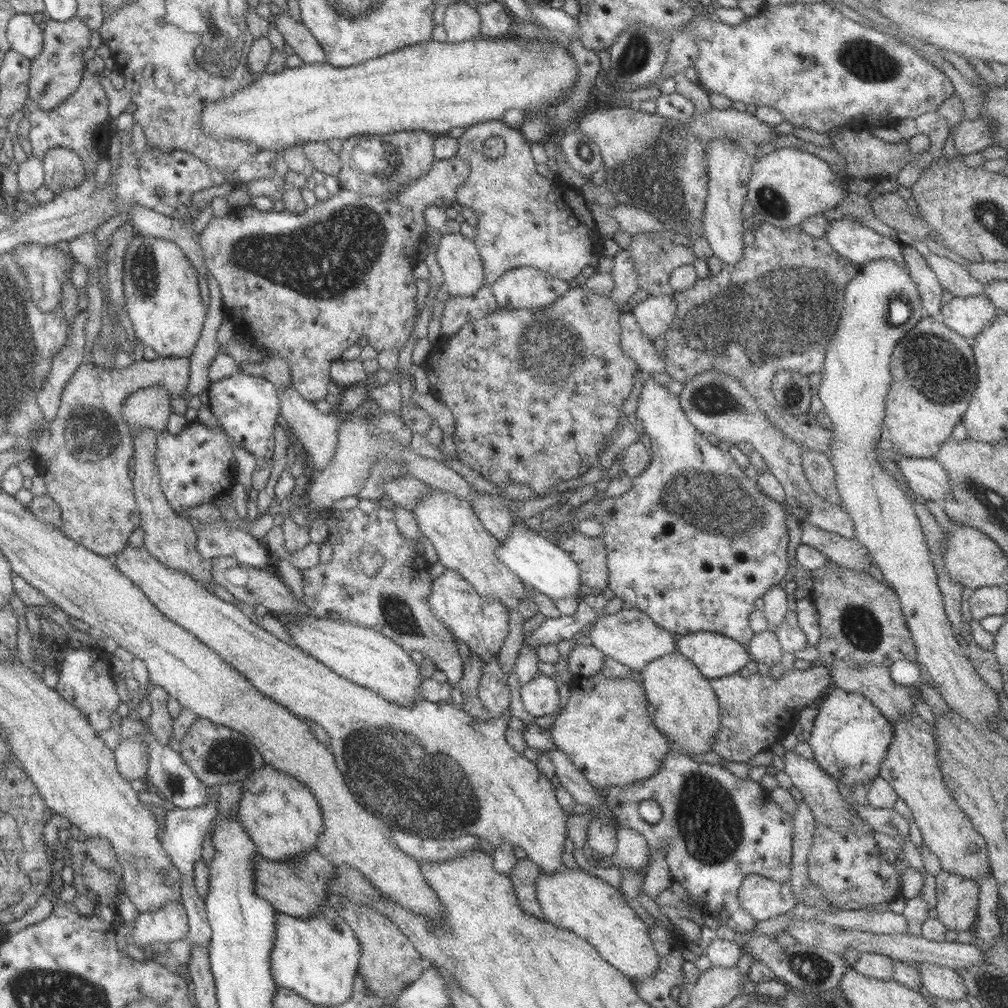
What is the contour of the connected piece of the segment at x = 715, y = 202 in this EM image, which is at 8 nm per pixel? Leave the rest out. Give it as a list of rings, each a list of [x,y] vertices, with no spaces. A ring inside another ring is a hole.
[[[726,138],[706,143],[708,167],[708,196],[705,200],[703,227],[713,255],[723,265],[736,265],[744,254],[744,226],[742,209],[746,201],[751,170],[755,157],[748,156],[737,144]]]

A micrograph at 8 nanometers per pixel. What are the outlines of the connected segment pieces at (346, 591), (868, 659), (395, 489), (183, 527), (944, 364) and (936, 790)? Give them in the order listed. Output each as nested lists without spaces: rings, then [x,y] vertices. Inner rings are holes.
[[[360,508],[352,510],[334,510],[328,516],[328,539],[333,554],[329,563],[320,563],[316,567],[301,571],[304,583],[304,605],[308,607],[312,617],[332,618],[334,620],[345,620],[367,626],[377,630],[398,643],[404,650],[418,650],[424,657],[430,658],[435,668],[445,672],[448,683],[458,686],[463,675],[465,664],[458,653],[457,640],[453,632],[443,622],[434,616],[429,604],[431,594],[432,576],[430,575],[430,564],[424,555],[423,544],[416,540],[406,540],[400,534],[395,522],[393,510],[388,508],[376,508],[370,514],[364,514]],[[364,545],[372,545],[385,561],[377,570],[377,573],[368,576],[361,567],[359,556]]]
[[[828,561],[822,568],[813,571],[813,589],[810,600],[819,615],[820,638],[816,645],[819,662],[846,661],[855,667],[862,665],[886,665],[897,660],[917,662],[917,648],[895,590],[885,581],[874,579],[867,571],[841,567]]]
[[[390,478],[384,484],[384,495],[390,499],[394,505],[404,508],[404,510],[412,510],[420,498],[428,492],[432,492],[432,487],[424,484],[416,478]]]
[[[146,427],[138,431],[131,439],[135,448],[133,455],[133,466],[136,471],[133,480],[134,498],[140,510],[145,550],[169,569],[182,571],[209,589],[208,583],[215,583],[211,575],[211,562],[202,558],[198,552],[197,532],[183,514],[172,510],[160,488],[156,462],[157,433]]]
[[[927,316],[898,341],[891,362],[891,385],[885,396],[885,415],[876,445],[878,459],[896,462],[908,457],[934,457],[941,444],[952,438],[952,430],[962,421],[977,387],[977,364],[970,342],[966,344],[966,339],[957,332]]]
[[[908,713],[899,719],[891,721],[894,738],[890,744],[889,752],[885,761],[881,764],[879,776],[887,780],[896,794],[909,806],[915,823],[921,830],[924,846],[934,852],[940,859],[941,868],[960,876],[978,880],[982,875],[990,875],[991,868],[987,855],[987,842],[978,834],[968,815],[958,806],[952,791],[946,786],[942,771],[939,769],[938,745],[933,735],[933,728],[918,714]]]

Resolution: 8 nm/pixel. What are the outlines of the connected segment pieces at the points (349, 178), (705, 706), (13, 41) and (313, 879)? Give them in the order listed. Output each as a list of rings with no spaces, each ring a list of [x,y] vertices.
[[[422,130],[402,131],[400,134],[356,135],[343,142],[339,152],[341,169],[337,176],[342,189],[355,193],[386,198],[408,186],[431,169],[434,162],[435,135]]]
[[[676,650],[652,660],[640,672],[647,700],[656,710],[654,724],[668,736],[666,738],[682,747],[682,754],[696,756],[712,750],[715,734],[721,725],[721,710],[709,679],[700,669]]]
[[[16,14],[7,25],[7,38],[11,50],[27,59],[34,60],[42,53],[44,38],[42,28],[34,22],[32,15]]]
[[[317,849],[284,861],[271,861],[256,853],[254,870],[255,893],[268,901],[278,913],[296,918],[311,917],[328,903],[331,893],[327,890],[326,883],[337,877],[337,867]]]

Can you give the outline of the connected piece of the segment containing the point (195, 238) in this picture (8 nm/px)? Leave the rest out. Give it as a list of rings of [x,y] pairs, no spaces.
[[[208,202],[207,207],[191,221],[170,218],[136,204],[131,206],[131,212],[130,221],[136,228],[136,232],[175,242],[185,252],[192,267],[197,271],[197,275],[206,278],[207,268],[204,268],[206,258],[199,245],[199,234],[214,218],[211,202]]]

